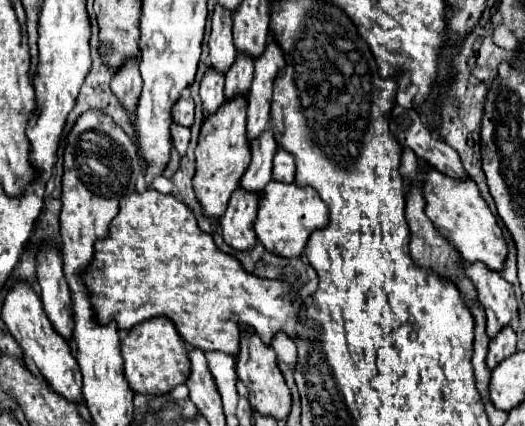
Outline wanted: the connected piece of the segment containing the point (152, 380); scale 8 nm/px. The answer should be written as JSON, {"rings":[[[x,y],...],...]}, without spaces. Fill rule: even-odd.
{"rings":[[[153,317],[145,323],[133,327],[121,339],[121,355],[125,361],[125,377],[133,391],[143,395],[169,393],[175,385],[185,383],[189,377],[189,353],[181,335],[177,335],[177,327],[173,327],[171,319]]]}

